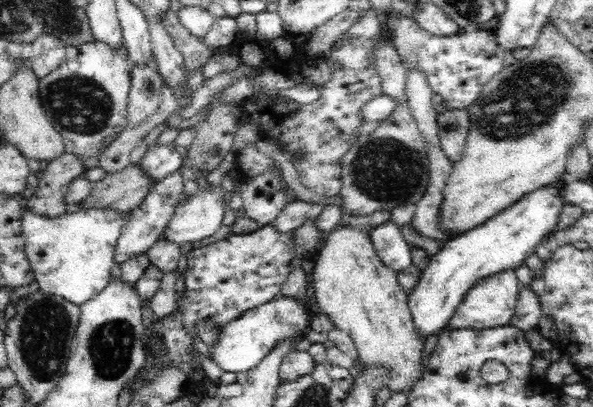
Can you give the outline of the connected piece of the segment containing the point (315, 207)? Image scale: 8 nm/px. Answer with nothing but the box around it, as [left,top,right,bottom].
[271,200,324,233]

